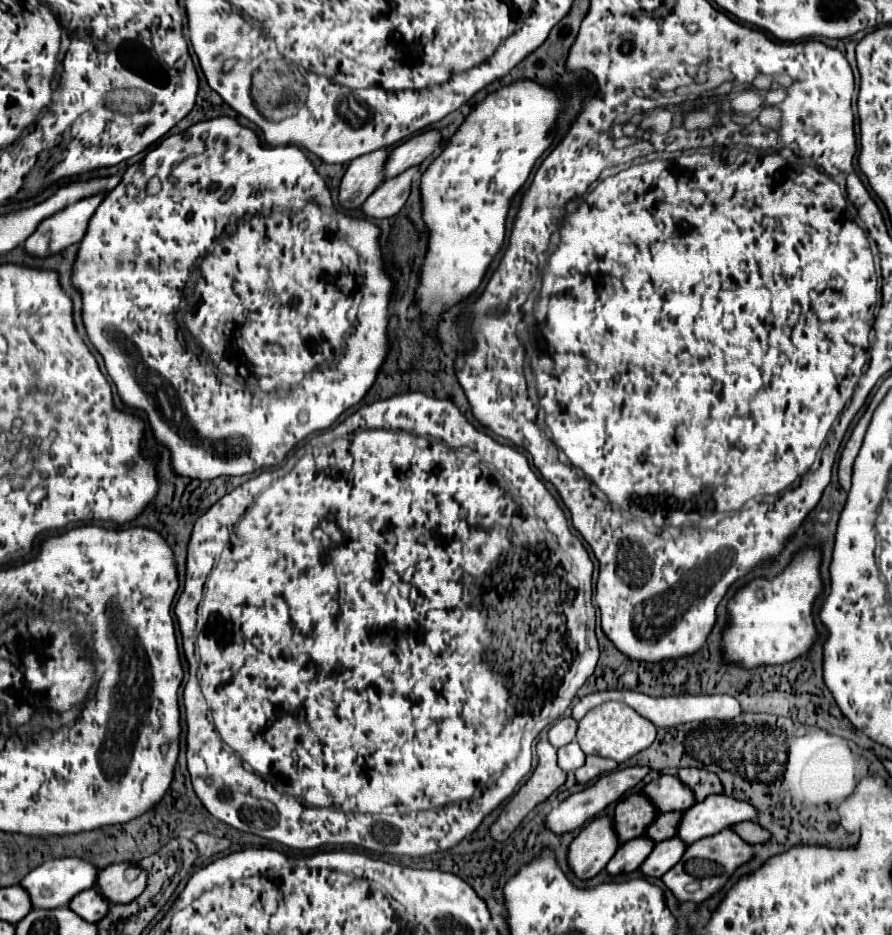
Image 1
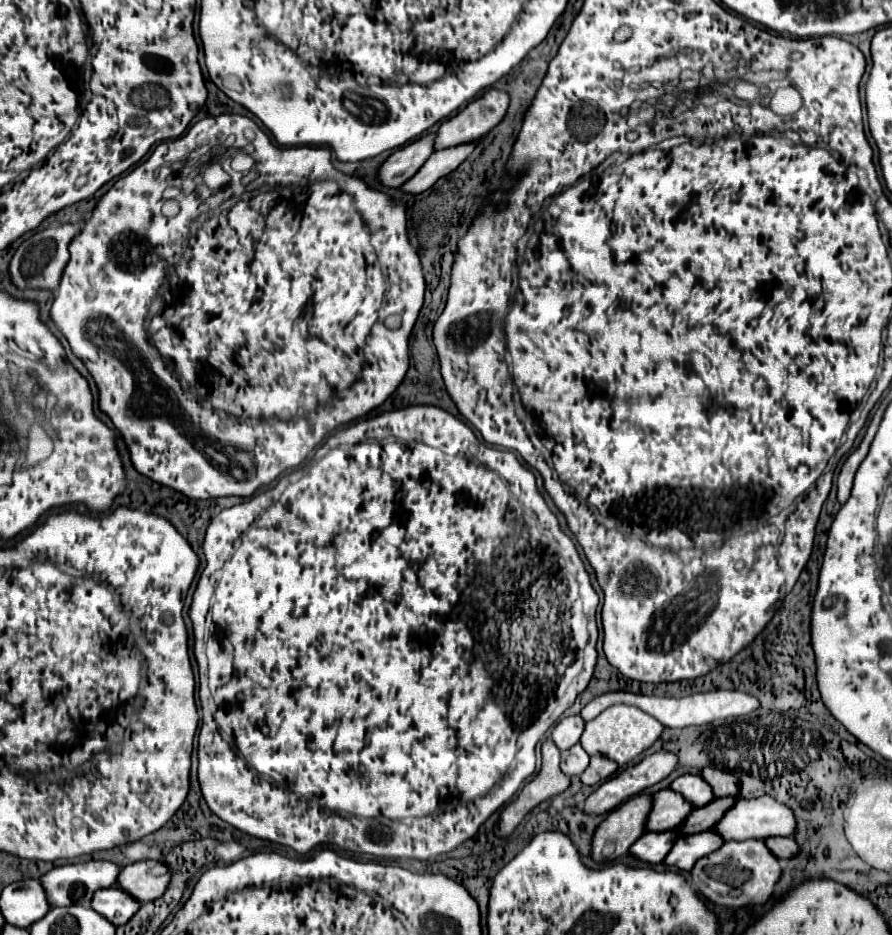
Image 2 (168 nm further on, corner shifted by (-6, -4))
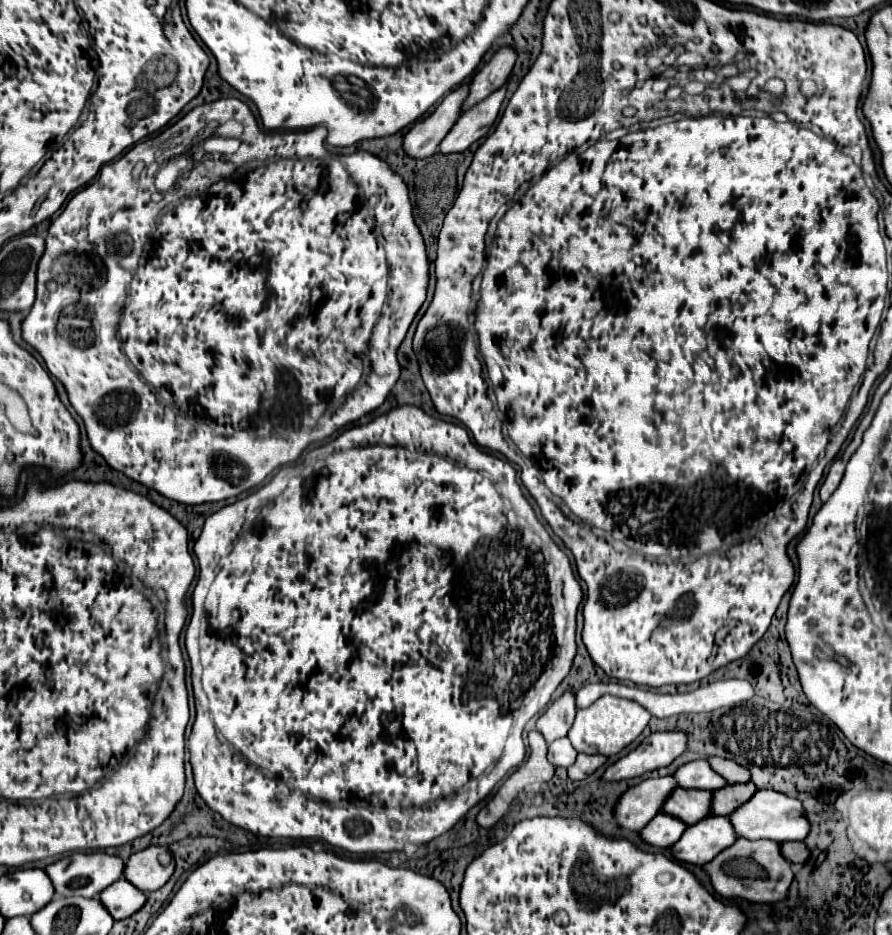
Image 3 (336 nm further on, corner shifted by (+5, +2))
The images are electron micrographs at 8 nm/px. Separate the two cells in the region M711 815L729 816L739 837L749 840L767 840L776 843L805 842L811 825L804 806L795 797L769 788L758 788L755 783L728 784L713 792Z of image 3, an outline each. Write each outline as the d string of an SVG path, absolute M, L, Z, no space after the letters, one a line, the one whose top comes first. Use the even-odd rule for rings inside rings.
M755 783L728 784L713 792L711 815L730 816L759 790Z
M769 788L756 790L756 794L731 813L729 819L739 837L749 840L767 840L781 844L805 842L811 830L801 801Z

